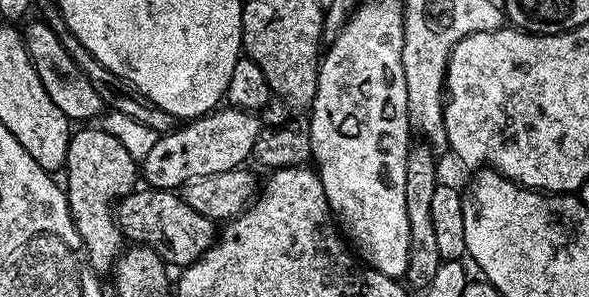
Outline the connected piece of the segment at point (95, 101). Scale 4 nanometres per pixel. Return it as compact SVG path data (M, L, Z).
M34 22L22 28L23 44L33 61L33 69L37 69L37 77L41 77L41 85L45 85L45 93L53 97L53 105L57 105L57 109L61 109L61 113L65 113L72 121L78 121L78 119L91 121L94 120L91 119L94 115L104 114L105 108L101 97L97 95L97 89L93 89L89 77L79 68L77 61L69 57L57 33L53 33L53 29L49 29L47 23Z

